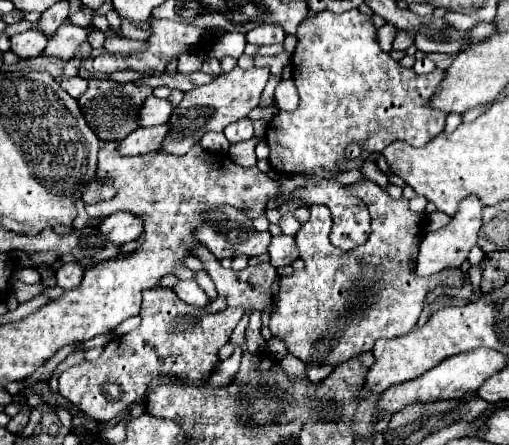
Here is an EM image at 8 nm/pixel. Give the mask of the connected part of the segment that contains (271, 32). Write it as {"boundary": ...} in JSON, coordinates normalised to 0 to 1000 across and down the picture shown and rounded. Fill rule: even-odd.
{"boundary":[[[515,54],[515,58],[503,58],[499,67],[491,67],[483,76],[483,90],[491,99],[503,99],[503,103],[519,103],[519,99],[542,99],[542,94],[554,94],[562,81],[558,63],[550,63],[546,54]]]}

